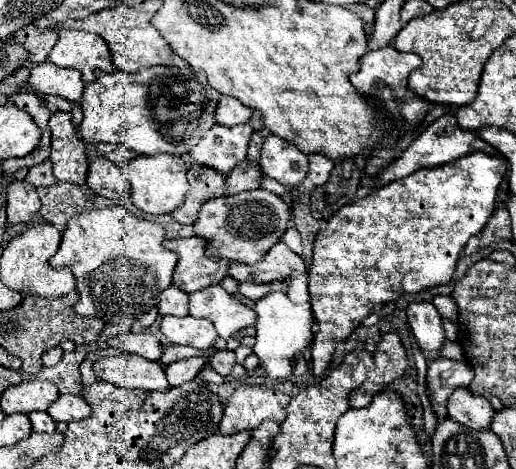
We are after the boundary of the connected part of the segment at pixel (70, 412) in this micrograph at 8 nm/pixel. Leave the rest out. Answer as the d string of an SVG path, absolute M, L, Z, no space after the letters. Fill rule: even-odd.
M60 396L50 408L48 414L56 420L56 422L74 422L74 420L82 420L90 414L90 404L82 398L82 396Z

